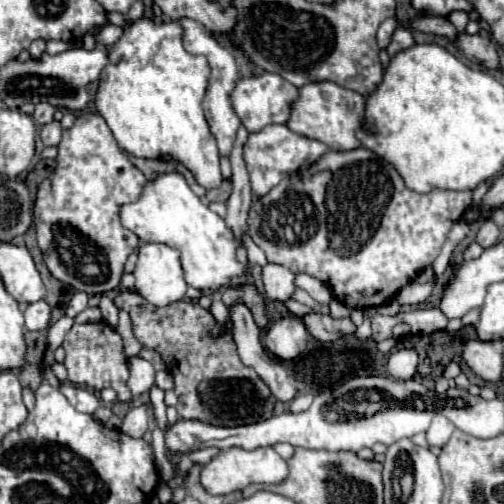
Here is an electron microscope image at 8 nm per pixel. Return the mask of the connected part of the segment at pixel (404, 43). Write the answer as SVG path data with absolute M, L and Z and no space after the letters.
M398 28L394 34L392 34L392 40L390 40L390 44L388 44L388 54L390 56L394 56L394 54L398 54L400 50L404 50L404 48L410 48L414 44L414 38L412 38L412 32L408 30L408 28Z

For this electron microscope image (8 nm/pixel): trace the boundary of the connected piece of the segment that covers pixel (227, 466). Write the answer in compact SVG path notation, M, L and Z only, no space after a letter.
M238 446L228 448L218 452L208 464L202 466L200 470L200 484L208 494L230 494L234 490L242 490L248 484L278 484L288 476L286 460L276 454L272 446L260 446L254 450L242 450Z

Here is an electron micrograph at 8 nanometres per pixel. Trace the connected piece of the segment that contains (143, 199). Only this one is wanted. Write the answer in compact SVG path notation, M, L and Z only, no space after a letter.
M164 172L148 180L140 198L120 208L120 220L122 226L132 230L142 242L162 242L176 248L182 254L180 260L186 282L198 290L226 288L230 278L244 272L244 266L236 260L236 238L224 220L190 190L180 172Z

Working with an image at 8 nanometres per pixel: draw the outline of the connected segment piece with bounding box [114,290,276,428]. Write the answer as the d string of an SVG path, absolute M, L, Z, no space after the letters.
M122 292L114 298L118 308L130 312L134 336L142 346L156 350L170 374L174 376L178 394L176 410L180 418L210 422L212 426L244 426L272 418L274 394L260 380L260 376L244 366L236 354L236 344L232 340L232 324L220 328L212 314L192 302L172 302L164 308L152 306L138 292Z

